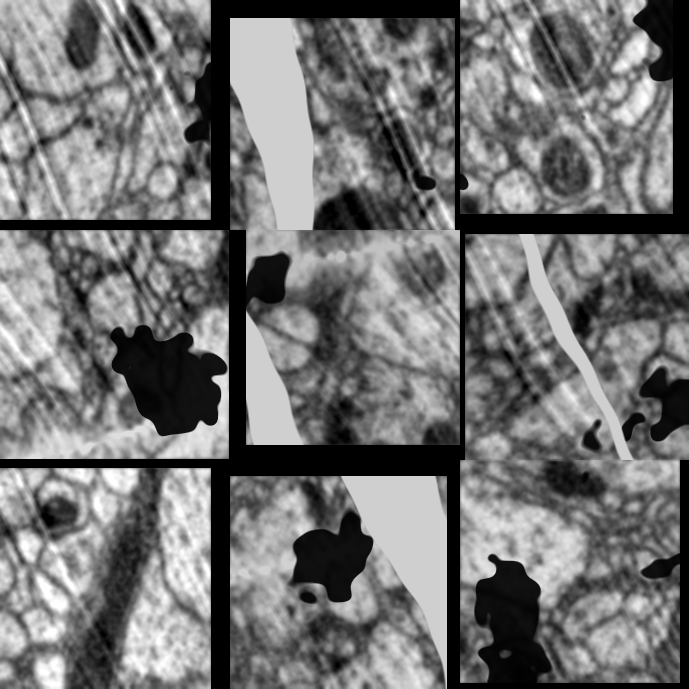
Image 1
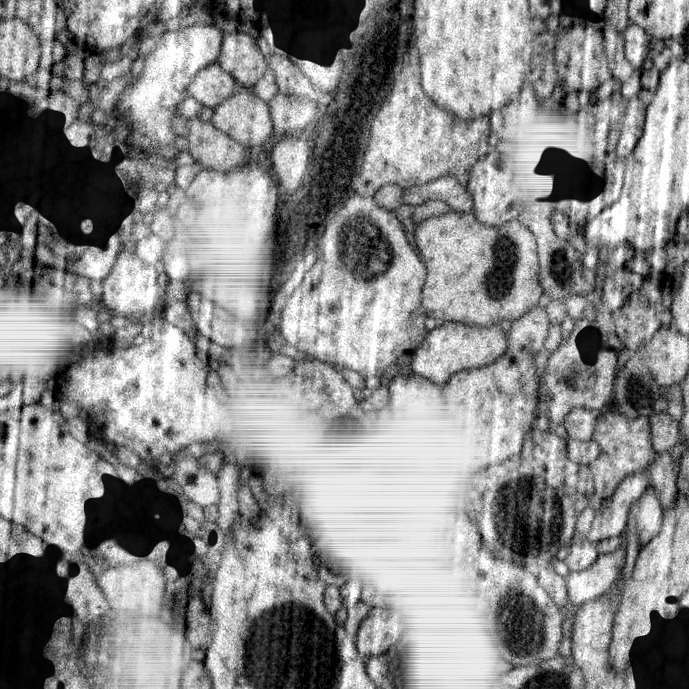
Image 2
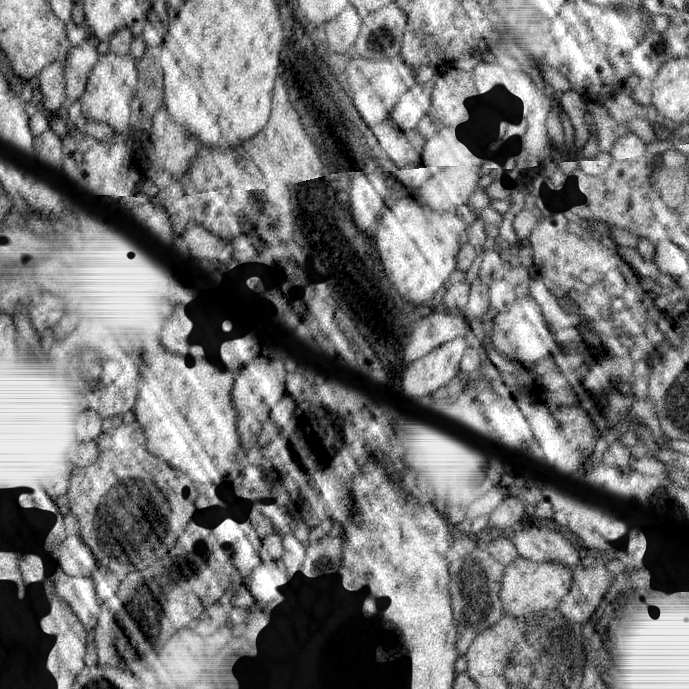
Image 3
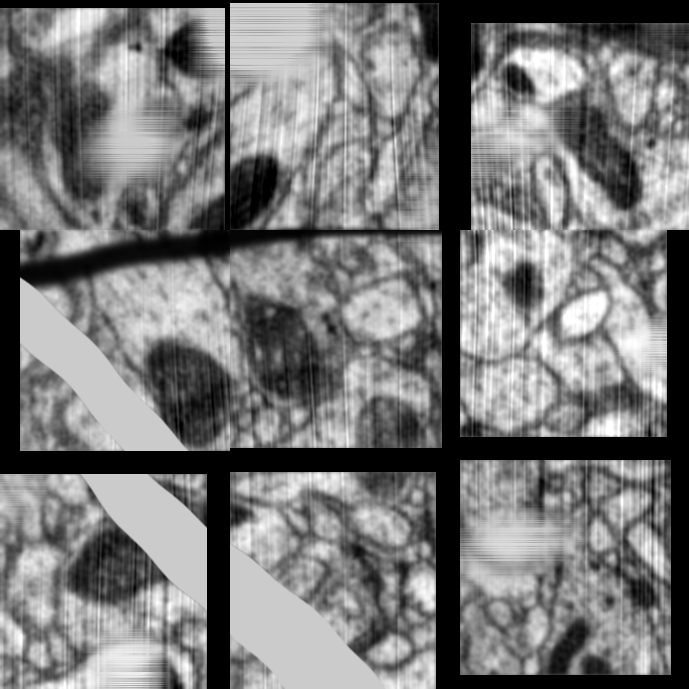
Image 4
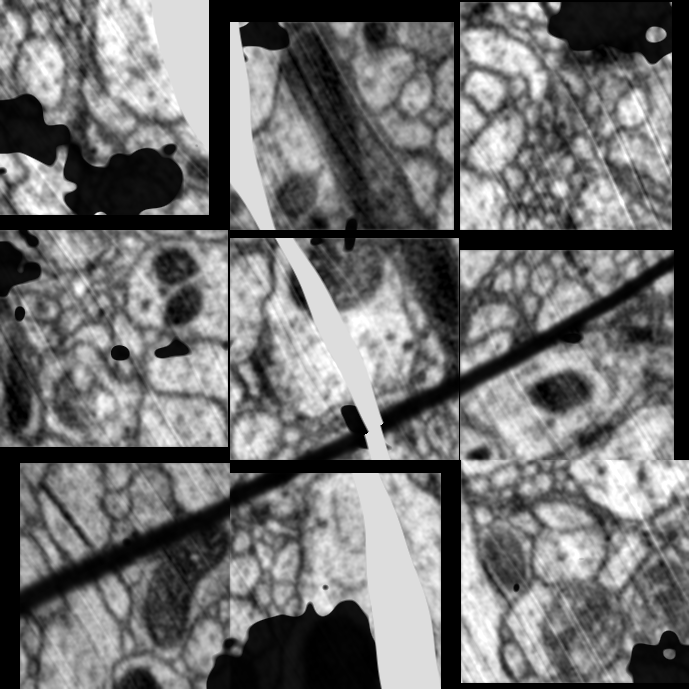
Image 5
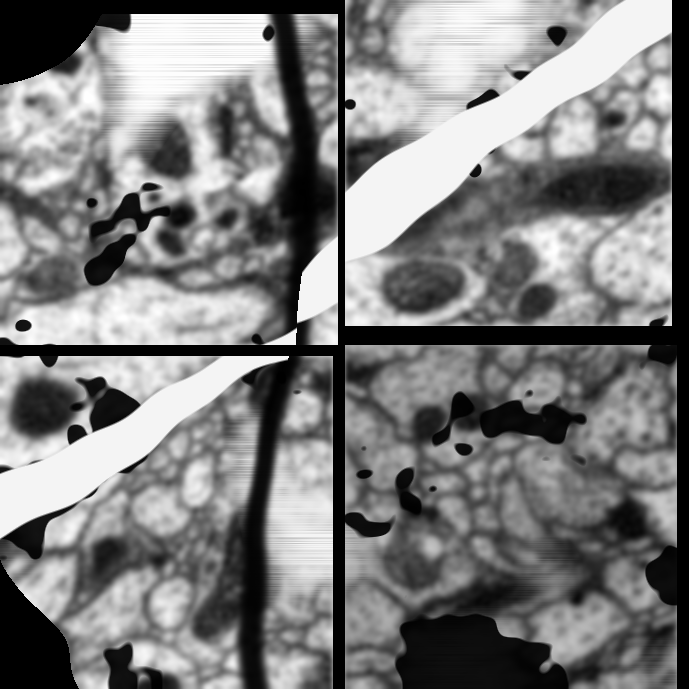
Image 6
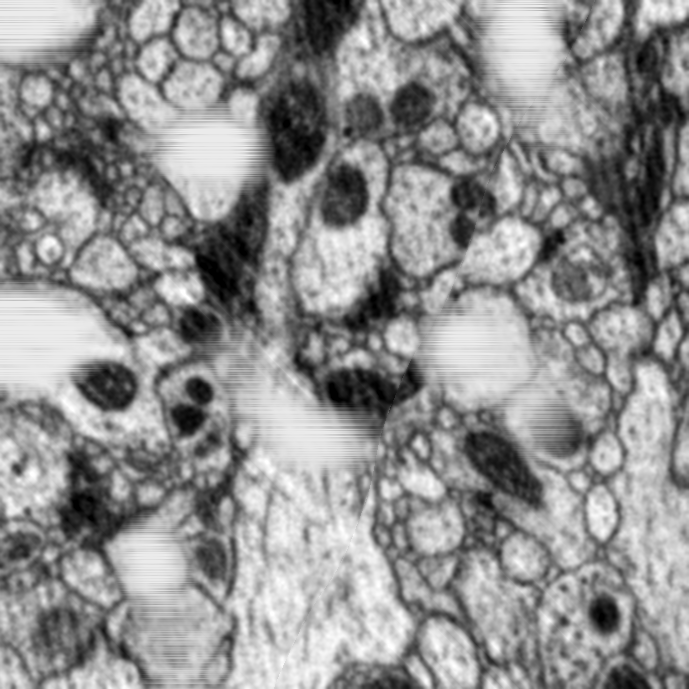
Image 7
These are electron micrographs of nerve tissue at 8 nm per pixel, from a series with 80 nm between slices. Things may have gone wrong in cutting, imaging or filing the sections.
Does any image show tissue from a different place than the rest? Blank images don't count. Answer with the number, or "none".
4

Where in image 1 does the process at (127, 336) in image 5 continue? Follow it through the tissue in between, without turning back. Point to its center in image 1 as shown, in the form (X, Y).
(71, 177)

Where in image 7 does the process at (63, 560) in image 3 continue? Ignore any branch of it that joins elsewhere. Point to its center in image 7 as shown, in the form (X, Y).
(606, 453)

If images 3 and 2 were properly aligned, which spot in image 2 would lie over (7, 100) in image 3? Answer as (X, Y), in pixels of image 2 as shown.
(676, 57)

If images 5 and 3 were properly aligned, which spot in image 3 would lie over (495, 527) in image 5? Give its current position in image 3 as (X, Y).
(469, 555)

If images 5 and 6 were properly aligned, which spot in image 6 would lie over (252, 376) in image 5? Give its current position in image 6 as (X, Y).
(351, 388)

